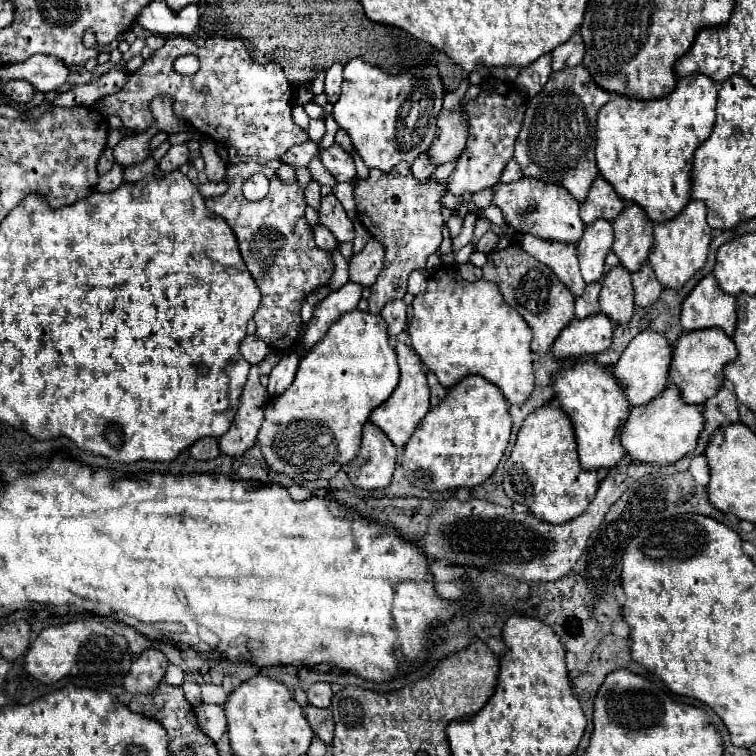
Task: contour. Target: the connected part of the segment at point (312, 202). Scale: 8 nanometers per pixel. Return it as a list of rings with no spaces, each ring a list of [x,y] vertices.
[[[310,182],[306,186],[306,190],[304,190],[304,198],[306,198],[308,206],[318,210],[318,204],[320,204],[320,184],[318,182]]]

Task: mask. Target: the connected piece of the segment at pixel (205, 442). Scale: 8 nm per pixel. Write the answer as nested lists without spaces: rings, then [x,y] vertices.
[[[202,438],[190,446],[190,456],[196,460],[212,460],[220,454],[216,438]]]

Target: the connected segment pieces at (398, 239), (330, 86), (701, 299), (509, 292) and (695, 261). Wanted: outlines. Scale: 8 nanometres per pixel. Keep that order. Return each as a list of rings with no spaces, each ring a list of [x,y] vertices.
[[[398,164],[398,168],[392,168],[390,172],[370,170],[368,178],[356,178],[352,184],[358,220],[386,248],[384,268],[378,274],[378,280],[374,282],[372,294],[368,298],[368,310],[372,314],[380,314],[384,304],[396,298],[404,298],[408,274],[412,270],[424,268],[428,254],[438,250],[442,242],[442,198],[446,194],[446,186],[434,178],[416,180],[408,164]]]
[[[334,64],[328,68],[326,72],[326,94],[328,94],[328,102],[336,102],[340,96],[340,88],[342,88],[342,64]]]
[[[708,274],[682,302],[680,324],[686,332],[722,328],[728,336],[732,336],[736,326],[736,298],[724,294],[718,288],[714,276]]]
[[[510,242],[504,250],[492,250],[488,254],[488,262],[482,266],[482,272],[488,282],[498,284],[504,300],[512,308],[516,308],[526,324],[532,328],[532,352],[546,354],[560,330],[570,320],[574,320],[574,294],[562,282],[558,282],[558,278],[546,264],[534,260],[528,252],[524,252],[518,242]]]
[[[690,200],[686,208],[670,222],[654,224],[654,248],[648,262],[652,264],[654,274],[662,286],[680,288],[704,266],[710,246],[710,230],[712,228],[706,222],[706,206],[700,200]]]

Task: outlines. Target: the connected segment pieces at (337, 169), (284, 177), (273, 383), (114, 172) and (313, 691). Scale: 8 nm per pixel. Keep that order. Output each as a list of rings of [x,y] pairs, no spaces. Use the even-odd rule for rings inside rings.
[[[334,144],[326,150],[322,150],[320,160],[324,168],[338,180],[338,182],[350,182],[356,178],[356,166],[352,160],[352,154],[346,152],[340,144]]]
[[[282,164],[276,172],[284,184],[296,184],[296,170],[292,164]]]
[[[292,350],[290,354],[282,354],[282,360],[272,368],[270,372],[270,380],[268,380],[268,394],[270,396],[278,396],[282,394],[294,380],[296,368],[300,362],[300,354],[296,350]]]
[[[116,162],[108,174],[100,176],[100,180],[98,180],[98,192],[116,190],[116,188],[124,182],[124,180],[122,180],[122,172],[124,172],[124,166]]]
[[[328,682],[310,684],[310,688],[308,688],[308,702],[310,704],[314,704],[318,708],[326,708],[326,706],[330,706],[330,700],[332,700],[332,690],[330,690]]]

